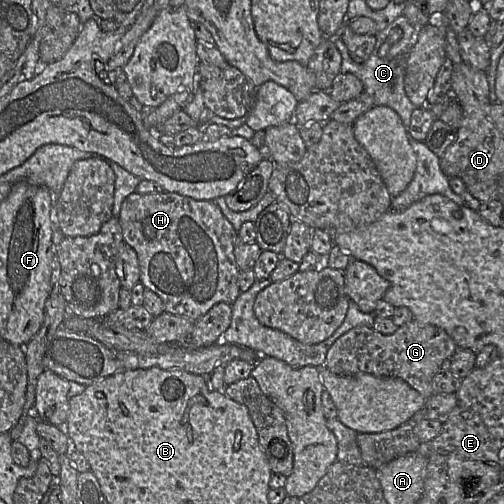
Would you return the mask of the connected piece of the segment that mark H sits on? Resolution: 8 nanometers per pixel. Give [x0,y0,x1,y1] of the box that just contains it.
[119,192,240,321]

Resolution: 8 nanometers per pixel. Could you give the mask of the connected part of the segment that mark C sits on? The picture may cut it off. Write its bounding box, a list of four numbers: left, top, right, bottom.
[329,16,420,129]

